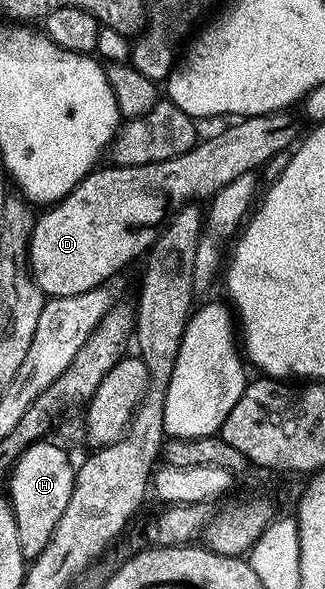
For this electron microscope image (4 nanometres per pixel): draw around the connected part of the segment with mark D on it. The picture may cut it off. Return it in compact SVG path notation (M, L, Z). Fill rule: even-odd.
M290 110L274 111L271 115L252 115L250 117L243 117L238 120L239 123L236 127L231 127L228 131L223 131L220 135L215 135L212 139L196 142L195 146L190 147L185 153L181 153L177 157L172 159L166 159L165 161L157 161L156 163L146 163L140 167L124 167L122 165L110 165L102 171L102 169L96 169L87 175L79 184L72 189L72 191L60 199L58 203L50 204L46 208L47 211L44 215L40 214L35 220L35 228L32 231L31 244L30 244L30 272L32 278L35 279L35 283L44 292L47 297L62 297L64 295L80 295L86 291L91 291L95 287L104 286L108 282L107 279L110 275L118 273L122 267L127 267L135 258L142 256L144 253L151 250L151 246L154 245L155 239L159 236L161 228L166 224L169 216L172 214L173 209L180 207L186 207L192 201L199 201L199 198L210 197L216 195L221 188L225 185L229 185L229 181L233 181L237 177L254 172L254 167L259 167L262 163L270 161L274 155L279 155L287 146L290 148L292 144L296 142L295 139L295 119L291 116Z

